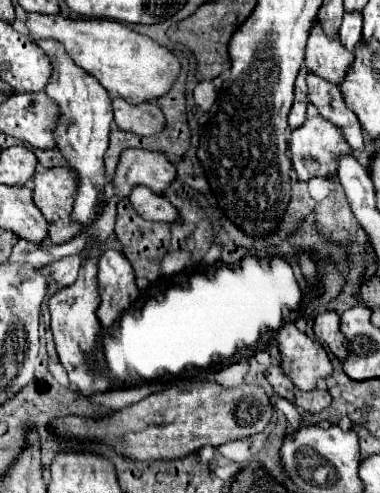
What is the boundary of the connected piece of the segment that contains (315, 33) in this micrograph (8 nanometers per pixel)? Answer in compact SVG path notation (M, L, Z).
M314 22L306 46L306 58L304 58L306 68L338 86L344 80L352 60L354 54L348 54L348 50L344 50L340 38L338 36L328 38L322 26Z

